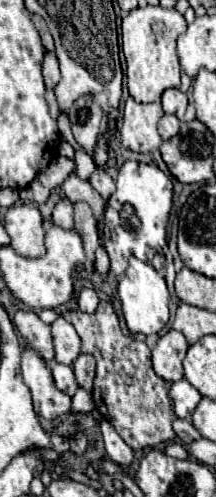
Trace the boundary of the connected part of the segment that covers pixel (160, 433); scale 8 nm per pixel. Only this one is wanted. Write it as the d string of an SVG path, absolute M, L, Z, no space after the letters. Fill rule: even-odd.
M101 300L93 314L67 310L63 318L71 322L81 336L83 354L93 354L97 360L97 376L91 396L95 408L115 426L119 436L123 436L123 440L133 450L143 450L147 446L157 446L173 440L175 432L171 422L175 420L175 414L169 402L171 384L153 372L151 350L147 344L121 332L119 318L111 302Z

